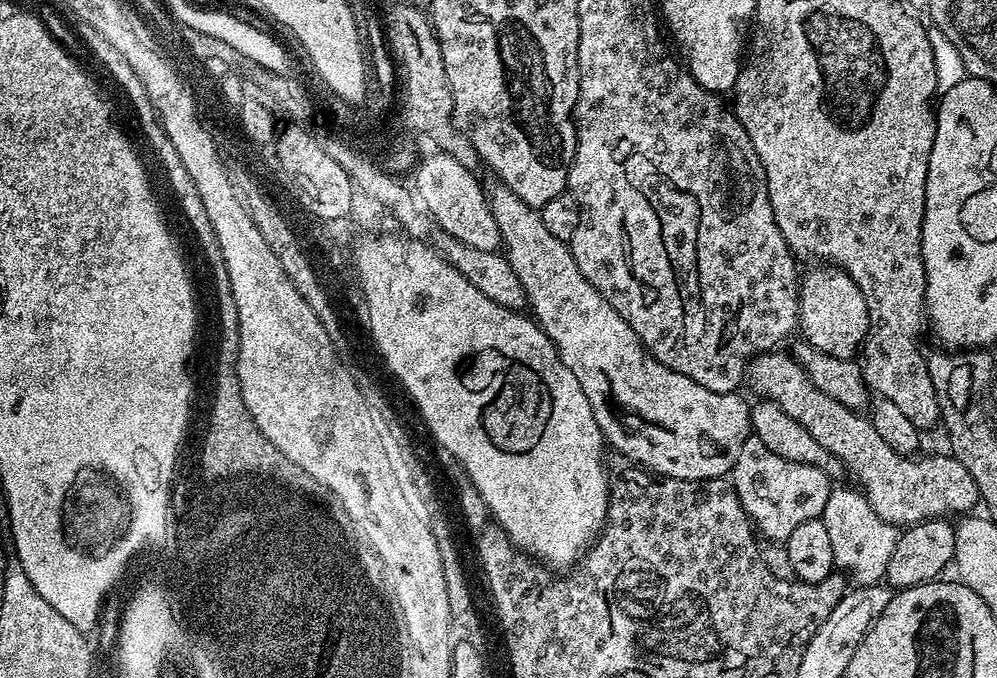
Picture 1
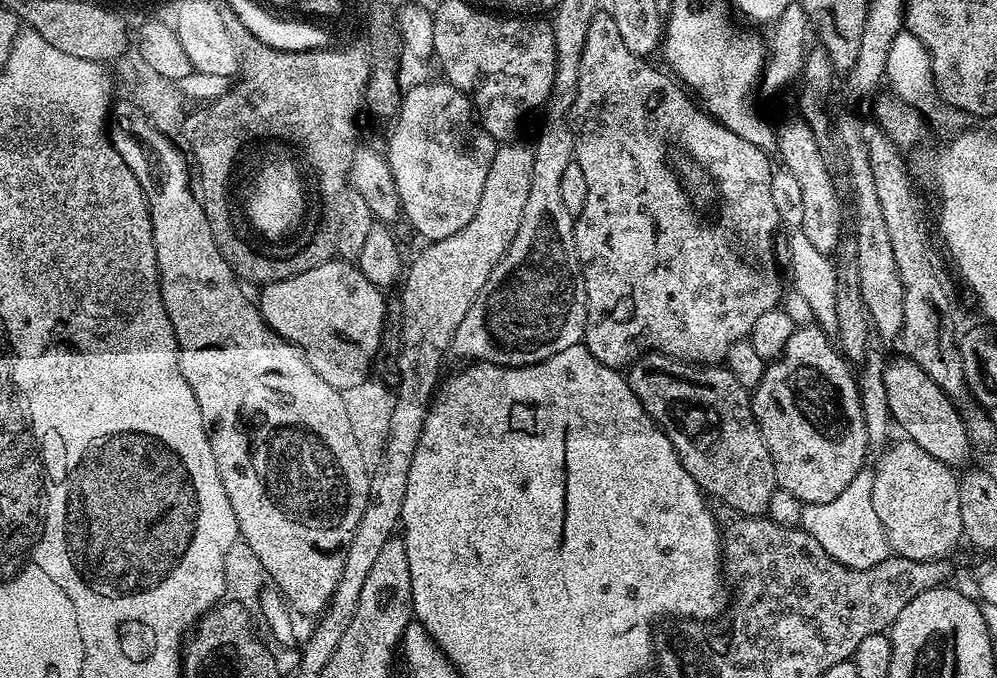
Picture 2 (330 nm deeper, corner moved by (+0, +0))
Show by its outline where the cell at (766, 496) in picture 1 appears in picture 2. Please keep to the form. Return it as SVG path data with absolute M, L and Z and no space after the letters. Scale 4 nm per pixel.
M800 326L793 332L792 336L786 342L784 351L771 361L765 367L762 374L762 382L758 382L756 388L751 389L750 399L752 401L753 416L756 419L757 425L760 428L761 436L765 440L766 446L769 448L770 458L773 459L774 474L776 475L777 489L782 493L789 492L794 499L800 500L801 505L818 504L834 501L842 490L853 481L854 476L858 474L860 468L865 467L870 451L868 442L866 422L864 421L864 407L860 401L860 390L858 387L857 377L854 372L851 372L849 361L845 360L843 355L838 351L837 345L828 341L828 336L820 328L812 328L813 326Z

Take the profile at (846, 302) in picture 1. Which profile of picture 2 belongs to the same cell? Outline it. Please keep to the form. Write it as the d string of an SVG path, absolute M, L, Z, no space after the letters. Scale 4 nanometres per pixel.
M897 358L883 365L884 385L886 386L886 402L888 403L888 413L893 418L895 427L900 427L907 439L913 440L930 458L938 458L938 462L948 465L949 468L959 469L959 464L964 464L968 460L968 455L973 455L972 443L968 440L968 434L964 427L964 419L961 411L953 403L951 397L947 396L935 382L919 368L914 361L907 358Z

